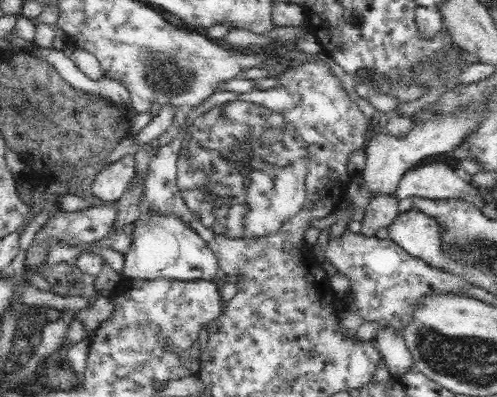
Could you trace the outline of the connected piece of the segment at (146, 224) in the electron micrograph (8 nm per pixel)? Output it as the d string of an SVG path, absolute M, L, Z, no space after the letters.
M145 205L142 213L146 213L144 220L138 218L133 222L134 231L131 234L131 245L125 257L122 277L144 281L157 279L210 281L214 272L219 269L219 264L214 251L202 235L174 212L163 214L160 210Z

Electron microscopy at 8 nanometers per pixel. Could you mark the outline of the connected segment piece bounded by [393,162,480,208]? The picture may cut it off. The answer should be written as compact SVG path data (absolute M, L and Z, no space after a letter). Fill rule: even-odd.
M432 162L406 172L398 186L398 192L393 196L398 202L413 196L423 197L425 200L468 198L480 208L480 199L475 196L473 188L468 187L458 176L458 172L444 162Z

